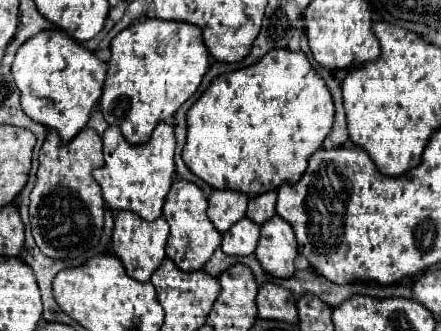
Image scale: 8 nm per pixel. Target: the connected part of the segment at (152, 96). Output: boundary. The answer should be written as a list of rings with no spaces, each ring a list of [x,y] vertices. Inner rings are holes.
[[[141,19],[111,41],[111,61],[101,97],[101,113],[109,125],[121,129],[127,143],[147,143],[153,129],[161,121],[171,123],[177,109],[199,89],[207,69],[209,51],[199,27],[163,19]]]

